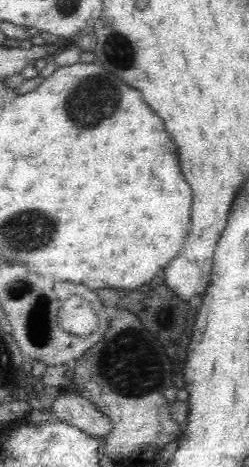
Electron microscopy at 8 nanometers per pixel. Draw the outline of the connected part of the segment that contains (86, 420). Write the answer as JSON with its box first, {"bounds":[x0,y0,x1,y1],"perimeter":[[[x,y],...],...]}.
{"bounds":[52,388,110,440],"perimeter":[[[60,388],[60,395],[52,401],[52,413],[58,420],[74,425],[99,440],[110,433],[110,420],[95,407],[95,404],[80,393]]]}

